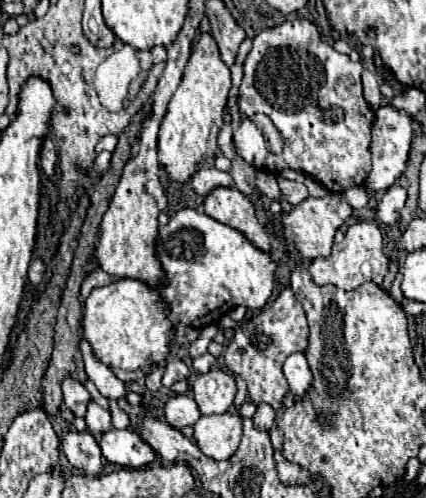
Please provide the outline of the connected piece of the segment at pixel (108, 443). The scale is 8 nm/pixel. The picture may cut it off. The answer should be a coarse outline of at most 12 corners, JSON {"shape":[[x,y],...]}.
{"shape":[[110,429],[98,445],[110,463],[142,467],[156,451],[130,429]]}

